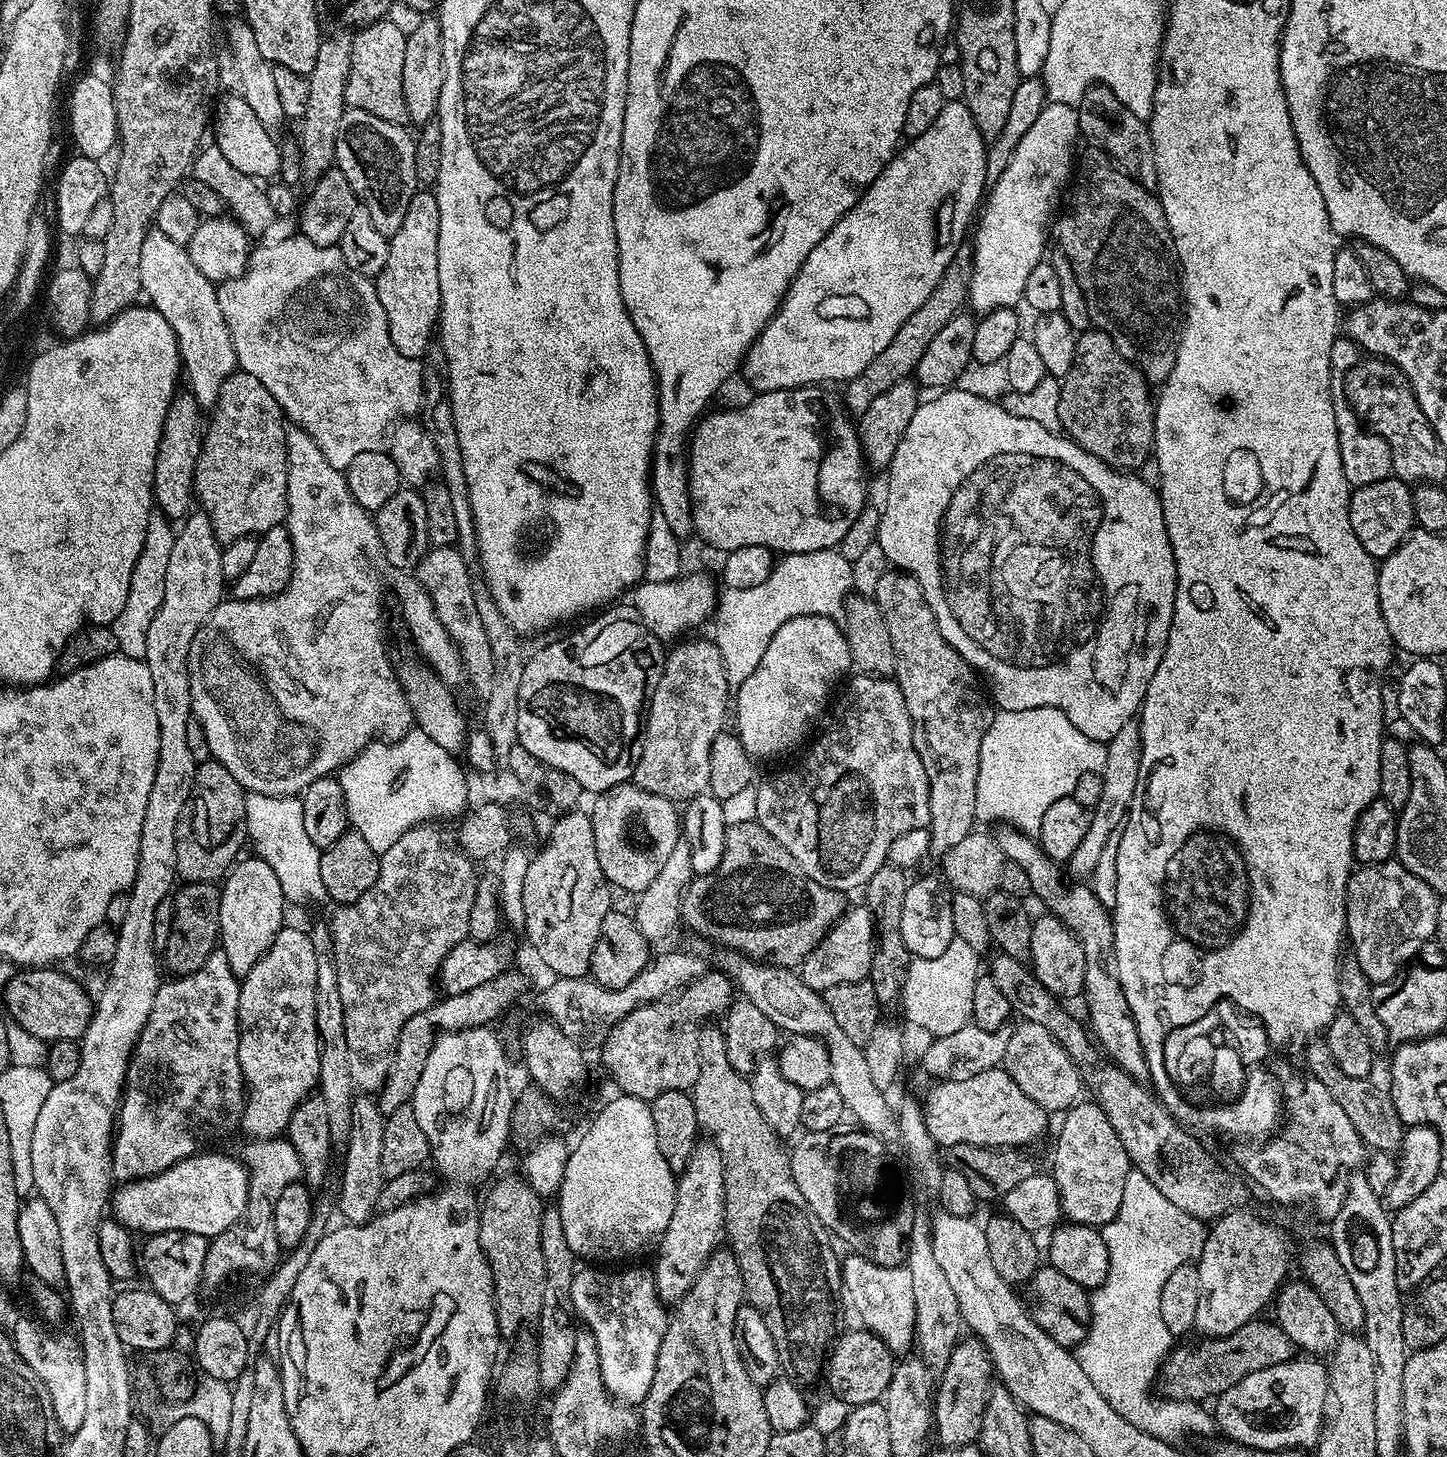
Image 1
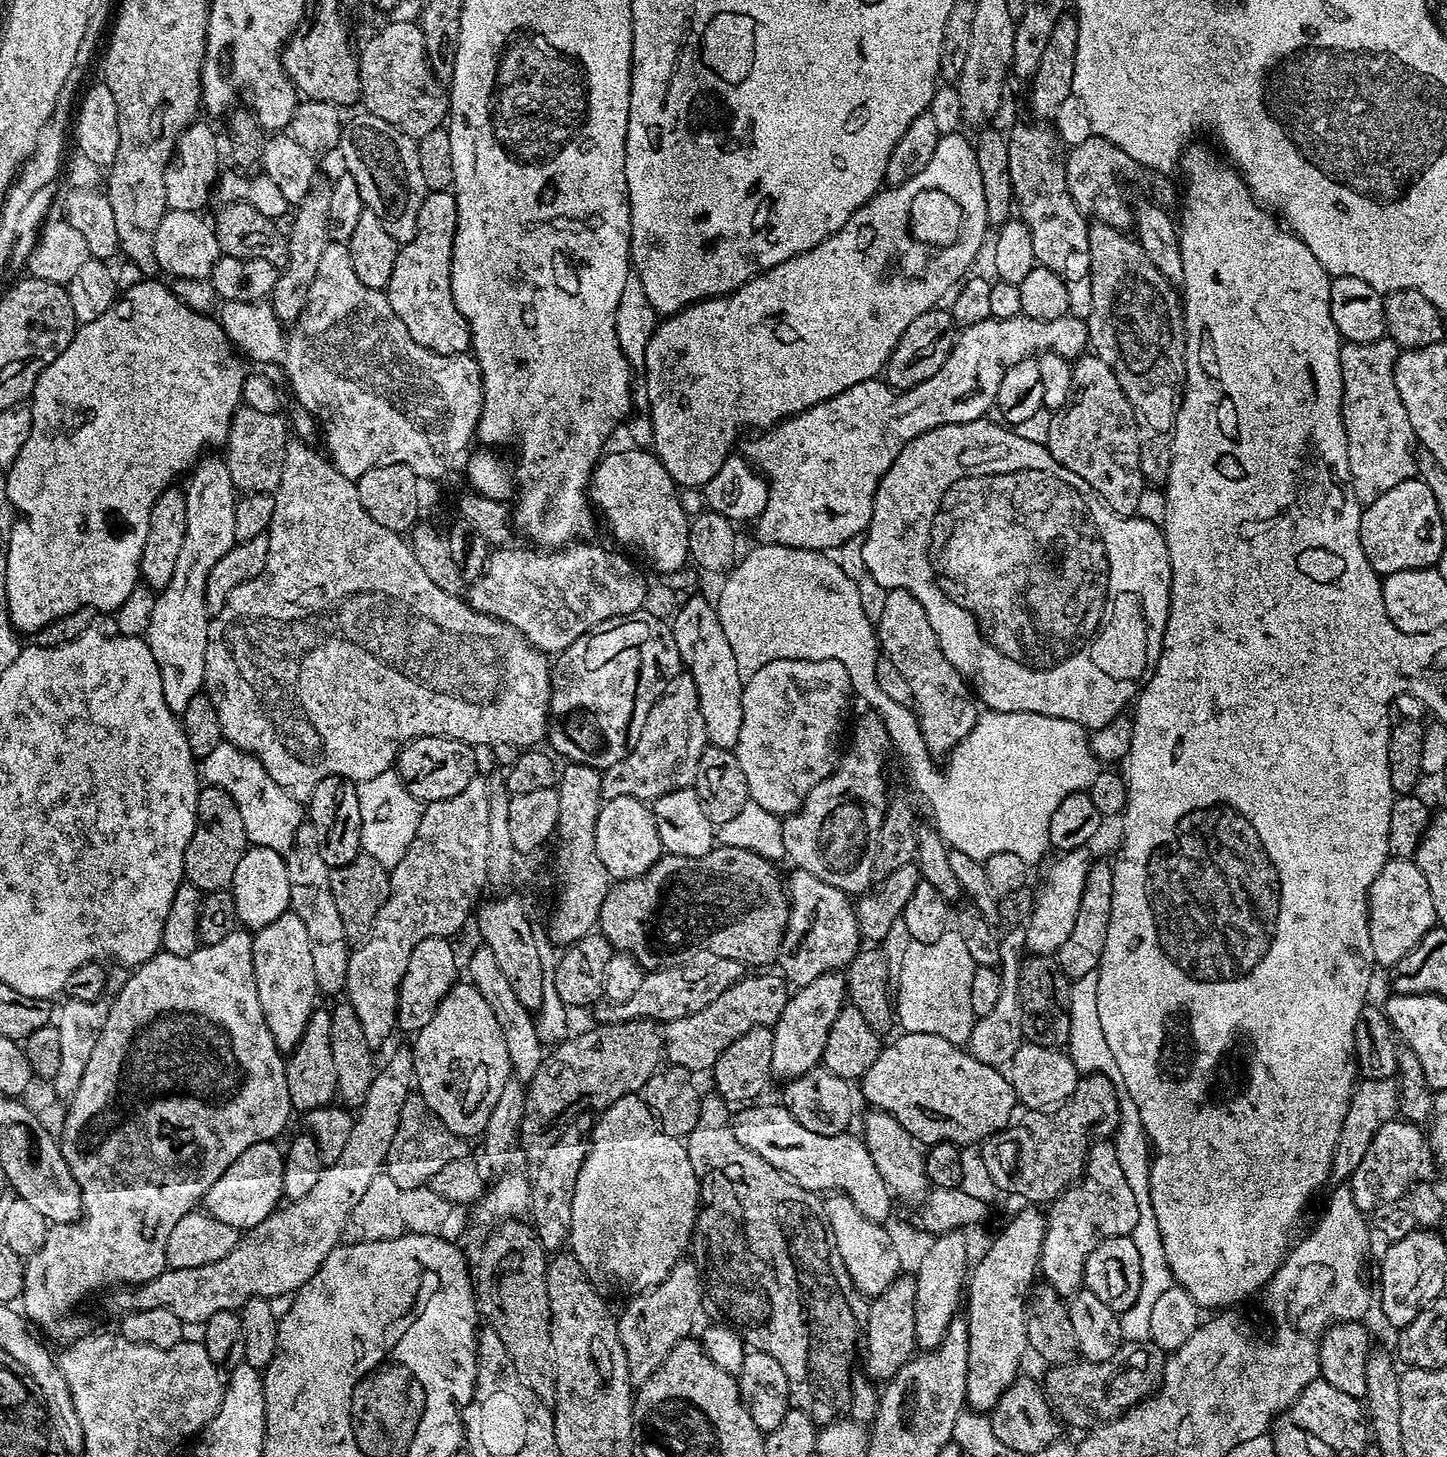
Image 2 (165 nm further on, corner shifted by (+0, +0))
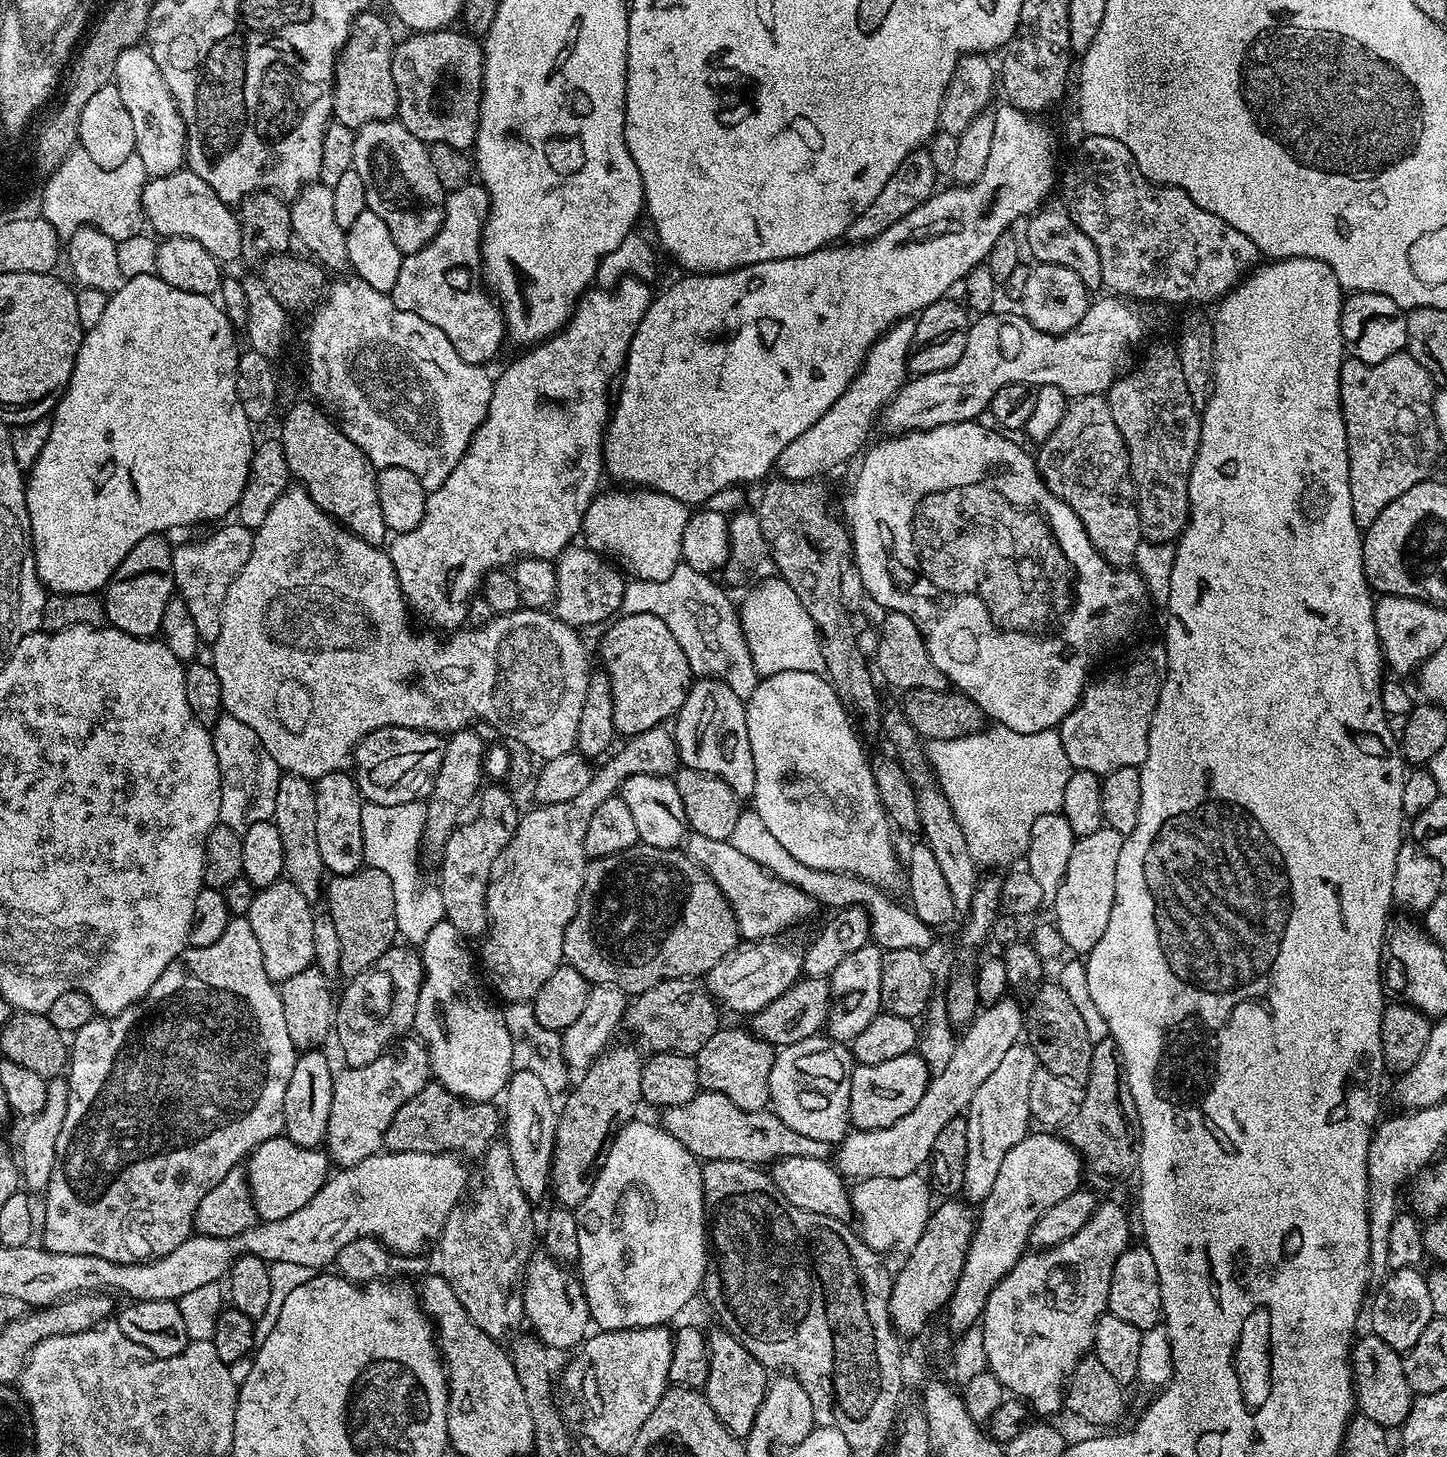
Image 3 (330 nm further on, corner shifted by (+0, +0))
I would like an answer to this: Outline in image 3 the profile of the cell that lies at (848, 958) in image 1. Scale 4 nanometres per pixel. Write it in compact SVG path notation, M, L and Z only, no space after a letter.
M692 832L686 840L686 855L707 870L718 890L722 890L734 910L740 935L745 941L779 937L783 928L802 923L812 912L814 901L811 897L800 888L780 880L753 858L740 854L730 840L702 838L702 834Z

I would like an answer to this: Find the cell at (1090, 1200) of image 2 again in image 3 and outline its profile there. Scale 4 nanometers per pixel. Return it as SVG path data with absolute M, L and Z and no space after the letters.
M1100 1202L1090 1222L1086 1222L1074 1238L1032 1254L1036 1256L1021 1256L1020 1261L1000 1279L998 1286L994 1286L978 1324L986 1350L987 1371L998 1378L1005 1393L1025 1401L1035 1415L1036 1412L1040 1415L1037 1417L1052 1418L1056 1411L1064 1408L1068 1375L1083 1356L1093 1351L1096 1323L1108 1312L1114 1262L1118 1262L1129 1246L1127 1214L1116 1204Z

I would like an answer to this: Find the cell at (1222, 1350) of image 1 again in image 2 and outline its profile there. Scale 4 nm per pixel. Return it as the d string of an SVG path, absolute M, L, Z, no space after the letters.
M1150 1338L1124 1340L1106 1362L1073 1362L1049 1367L1042 1387L1053 1412L1067 1427L1069 1424L1072 1428L1088 1430L1123 1415L1151 1396L1163 1382L1165 1359L1166 1353Z

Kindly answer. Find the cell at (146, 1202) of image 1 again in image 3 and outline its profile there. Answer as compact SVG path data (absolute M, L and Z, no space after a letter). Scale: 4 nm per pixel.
M281 1134L262 1142L250 1153L246 1160L246 1171L248 1189L252 1192L257 1217L261 1221L281 1220L290 1218L290 1214L294 1214L294 1210L302 1210L302 1206L306 1206L306 1202L310 1202L310 1198L314 1198L314 1194L318 1194L318 1190L322 1190L322 1186L330 1175L330 1159L327 1151L320 1148L303 1148L290 1142L287 1136Z

